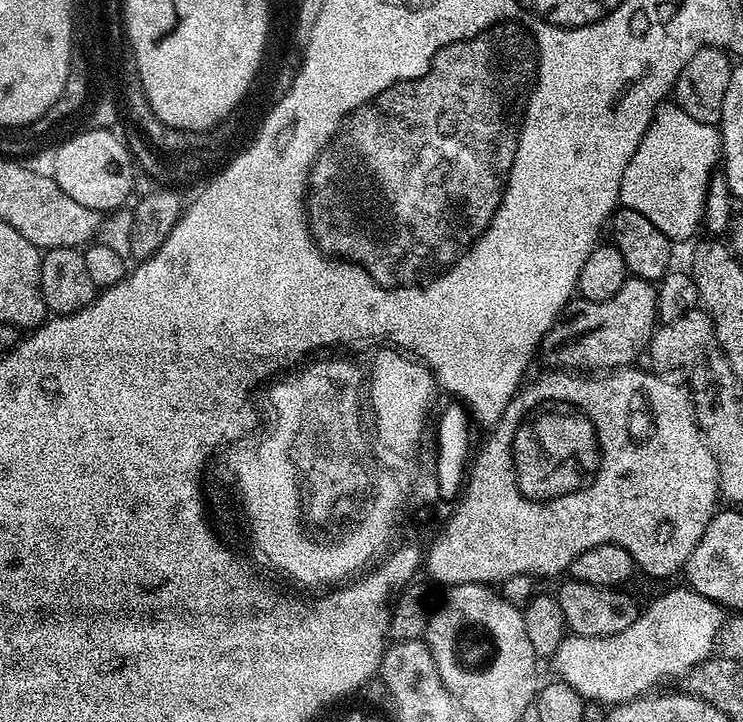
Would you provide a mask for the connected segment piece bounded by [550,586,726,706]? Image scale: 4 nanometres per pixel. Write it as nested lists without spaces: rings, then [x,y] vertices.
[[[687,586],[672,588],[669,592],[661,594],[657,600],[648,604],[648,609],[641,611],[622,630],[622,634],[610,634],[609,636],[578,636],[565,635],[556,653],[550,657],[550,664],[556,667],[555,675],[564,680],[578,694],[582,694],[585,701],[595,702],[601,706],[615,706],[625,704],[631,700],[637,700],[640,696],[651,693],[652,688],[659,680],[668,680],[671,676],[682,678],[694,666],[709,659],[713,655],[712,647],[717,647],[721,629],[726,623],[725,609],[715,604],[710,598],[692,591]]]

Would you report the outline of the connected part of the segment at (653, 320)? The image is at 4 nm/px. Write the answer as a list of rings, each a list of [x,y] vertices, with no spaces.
[[[630,276],[624,281],[622,290],[614,294],[614,298],[594,304],[590,300],[571,301],[550,331],[544,336],[541,344],[542,354],[548,358],[553,367],[564,370],[615,370],[633,365],[640,354],[647,351],[649,342],[658,326],[657,287],[649,280]]]

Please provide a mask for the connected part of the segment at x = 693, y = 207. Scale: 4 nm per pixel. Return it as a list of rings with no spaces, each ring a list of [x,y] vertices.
[[[665,102],[653,114],[646,134],[642,134],[642,142],[638,142],[638,150],[634,150],[634,158],[630,158],[630,166],[626,166],[622,174],[619,203],[630,210],[638,210],[642,218],[650,218],[668,240],[688,240],[696,231],[701,231],[708,184],[717,171],[721,156],[719,127],[698,122],[698,118],[690,118],[679,104]]]

